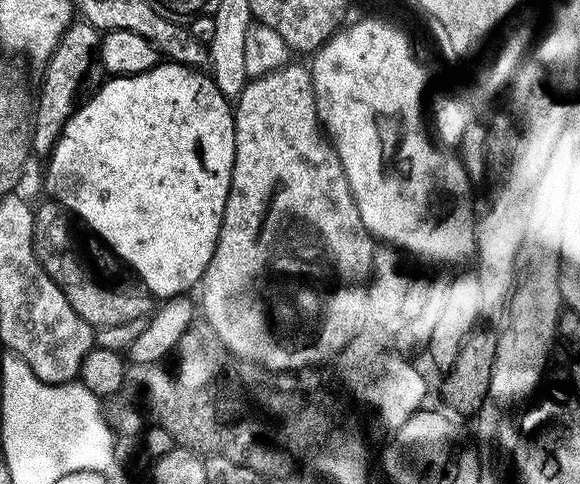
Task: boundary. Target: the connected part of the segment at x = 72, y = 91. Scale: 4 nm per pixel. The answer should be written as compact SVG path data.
M83 18L77 19L62 34L58 46L54 46L54 54L50 54L47 64L43 65L42 72L44 72L44 77L40 80L40 97L38 97L37 100L35 97L34 115L30 120L30 127L32 130L32 143L30 148L35 155L37 152L41 158L44 158L51 153L52 148L56 145L56 139L60 137L62 130L66 126L66 122L72 117L73 111L78 104L76 95L80 92L80 83L83 82L84 75L91 70L92 64L94 68L94 61L97 59L100 51L101 35L100 29L95 28L88 20Z

